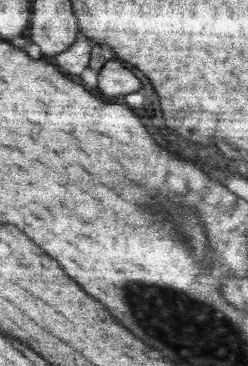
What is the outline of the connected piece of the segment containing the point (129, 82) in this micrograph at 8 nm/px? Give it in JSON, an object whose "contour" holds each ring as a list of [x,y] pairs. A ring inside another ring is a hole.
{"contour":[[[114,59],[107,61],[98,72],[98,87],[102,95],[116,97],[116,95],[128,95],[138,91],[142,86],[140,78],[132,71],[120,65],[120,61]]]}

